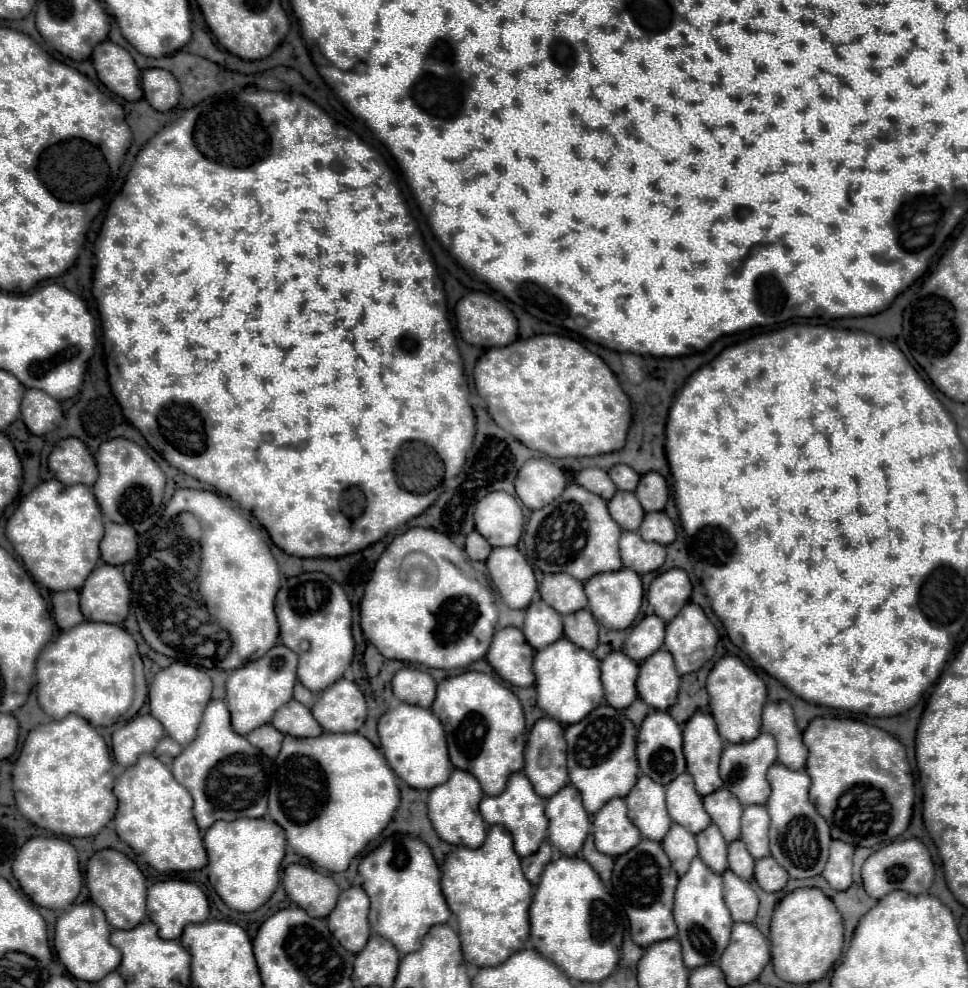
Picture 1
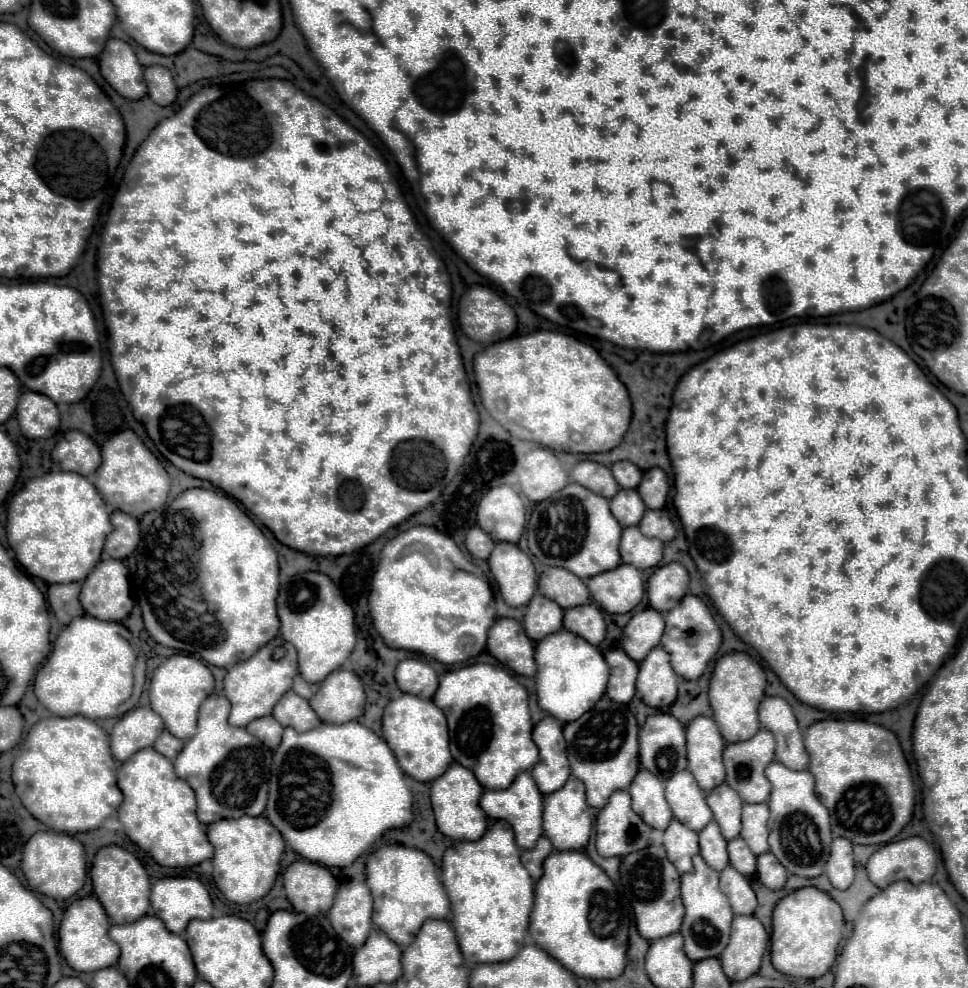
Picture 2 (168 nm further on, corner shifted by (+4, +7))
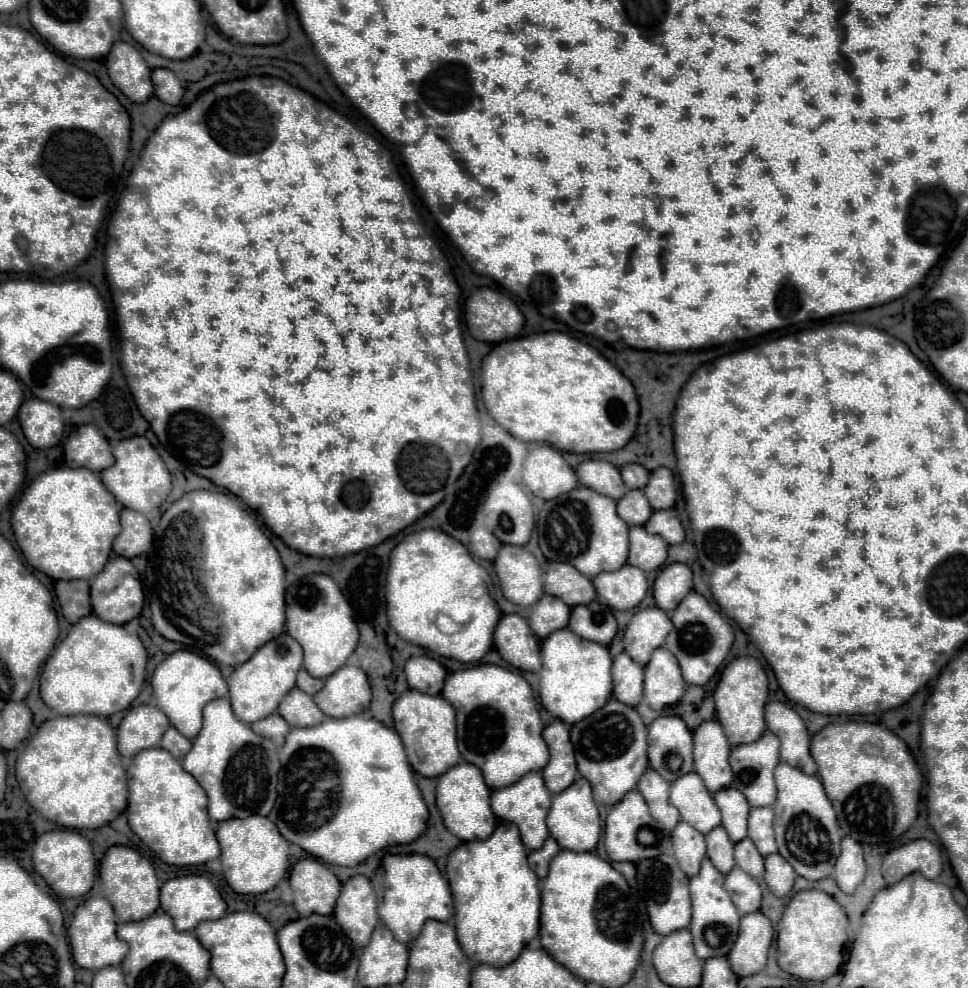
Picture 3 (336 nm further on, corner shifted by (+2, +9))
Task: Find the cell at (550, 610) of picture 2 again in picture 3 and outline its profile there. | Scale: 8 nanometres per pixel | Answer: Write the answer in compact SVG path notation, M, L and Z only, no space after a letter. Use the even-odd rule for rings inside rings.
M544 595L530 613L530 627L536 633L536 637L544 639L552 631L564 629L570 619L570 607L552 595Z

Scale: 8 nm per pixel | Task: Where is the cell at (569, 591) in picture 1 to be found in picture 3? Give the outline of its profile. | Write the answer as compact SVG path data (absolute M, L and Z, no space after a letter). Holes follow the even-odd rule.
M550 563L544 575L544 591L566 601L566 605L588 605L596 593L592 581L570 563Z

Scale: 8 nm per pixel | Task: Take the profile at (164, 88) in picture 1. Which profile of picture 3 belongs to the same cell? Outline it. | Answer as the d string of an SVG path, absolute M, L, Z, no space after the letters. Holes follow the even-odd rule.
M154 69L152 81L154 81L154 93L158 99L162 99L168 105L180 103L184 95L184 87L180 85L178 77L170 69Z

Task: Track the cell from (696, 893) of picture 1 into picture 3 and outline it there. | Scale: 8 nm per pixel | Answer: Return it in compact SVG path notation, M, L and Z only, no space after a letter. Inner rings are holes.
M704 859L700 873L690 879L690 895L692 895L690 931L694 937L694 949L696 949L698 957L710 959L710 957L726 955L734 945L734 937L738 935L740 913L724 889L724 875L718 873L718 869L714 869L710 859Z

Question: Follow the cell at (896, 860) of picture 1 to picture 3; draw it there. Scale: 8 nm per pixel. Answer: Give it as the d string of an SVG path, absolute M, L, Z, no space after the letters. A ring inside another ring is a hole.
M926 839L910 841L884 857L882 875L888 885L898 883L902 877L920 871L928 879L938 879L942 873L942 857L936 845Z

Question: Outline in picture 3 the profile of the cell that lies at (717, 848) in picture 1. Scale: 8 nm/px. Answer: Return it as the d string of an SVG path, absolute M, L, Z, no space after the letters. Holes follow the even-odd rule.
M722 827L712 829L706 835L706 845L708 845L708 859L712 861L712 865L720 873L726 875L730 869L736 867L736 861L734 861L734 843L730 841L726 829L722 829Z

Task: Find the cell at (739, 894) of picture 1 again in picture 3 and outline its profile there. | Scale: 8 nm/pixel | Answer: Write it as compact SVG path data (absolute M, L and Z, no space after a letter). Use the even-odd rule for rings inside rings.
M732 869L726 875L726 883L724 883L726 891L730 893L734 905L738 907L738 911L742 915L746 913L754 913L760 909L760 899L762 899L762 889L758 885L758 881L754 877L750 877L748 873L744 873L742 869Z

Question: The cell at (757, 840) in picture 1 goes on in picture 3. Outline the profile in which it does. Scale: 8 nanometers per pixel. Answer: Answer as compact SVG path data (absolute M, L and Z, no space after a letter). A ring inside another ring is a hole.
M756 807L750 811L750 817L748 817L748 839L754 841L762 857L778 851L774 841L772 821L774 821L772 807Z

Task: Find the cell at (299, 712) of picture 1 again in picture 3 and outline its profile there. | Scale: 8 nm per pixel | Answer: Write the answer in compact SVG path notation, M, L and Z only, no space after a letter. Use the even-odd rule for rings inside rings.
M294 687L280 703L278 713L292 725L292 727L312 727L324 721L324 713L318 709L314 699L304 693L302 689Z

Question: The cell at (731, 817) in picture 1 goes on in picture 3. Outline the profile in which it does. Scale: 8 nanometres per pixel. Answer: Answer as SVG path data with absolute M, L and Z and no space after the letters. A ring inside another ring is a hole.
M728 787L718 793L714 793L714 801L722 813L722 827L730 833L730 839L734 843L742 841L746 837L746 823L748 823L748 813L750 805L738 789Z

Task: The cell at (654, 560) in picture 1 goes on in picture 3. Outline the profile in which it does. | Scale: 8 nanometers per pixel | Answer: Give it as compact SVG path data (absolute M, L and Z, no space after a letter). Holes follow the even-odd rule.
M630 527L630 565L642 571L654 571L666 561L666 551L668 543L662 537L646 533L644 527Z

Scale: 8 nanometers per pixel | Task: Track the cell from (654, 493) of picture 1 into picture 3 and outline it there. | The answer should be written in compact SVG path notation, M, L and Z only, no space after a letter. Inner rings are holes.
M660 467L650 473L650 481L644 487L644 493L652 509L670 509L676 501L676 483L668 467Z

